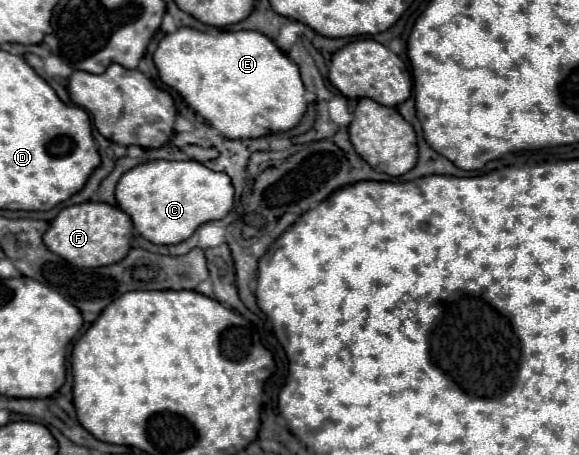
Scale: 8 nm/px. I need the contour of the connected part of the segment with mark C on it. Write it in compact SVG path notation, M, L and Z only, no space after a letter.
M146 161L126 171L116 185L116 203L130 215L134 229L156 245L186 241L202 223L224 219L234 205L234 187L226 173L206 169L198 161Z

